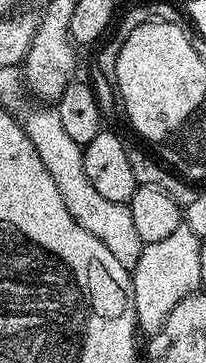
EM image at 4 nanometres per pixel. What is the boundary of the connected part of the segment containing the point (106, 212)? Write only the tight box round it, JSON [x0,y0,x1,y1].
[25,107,144,270]

